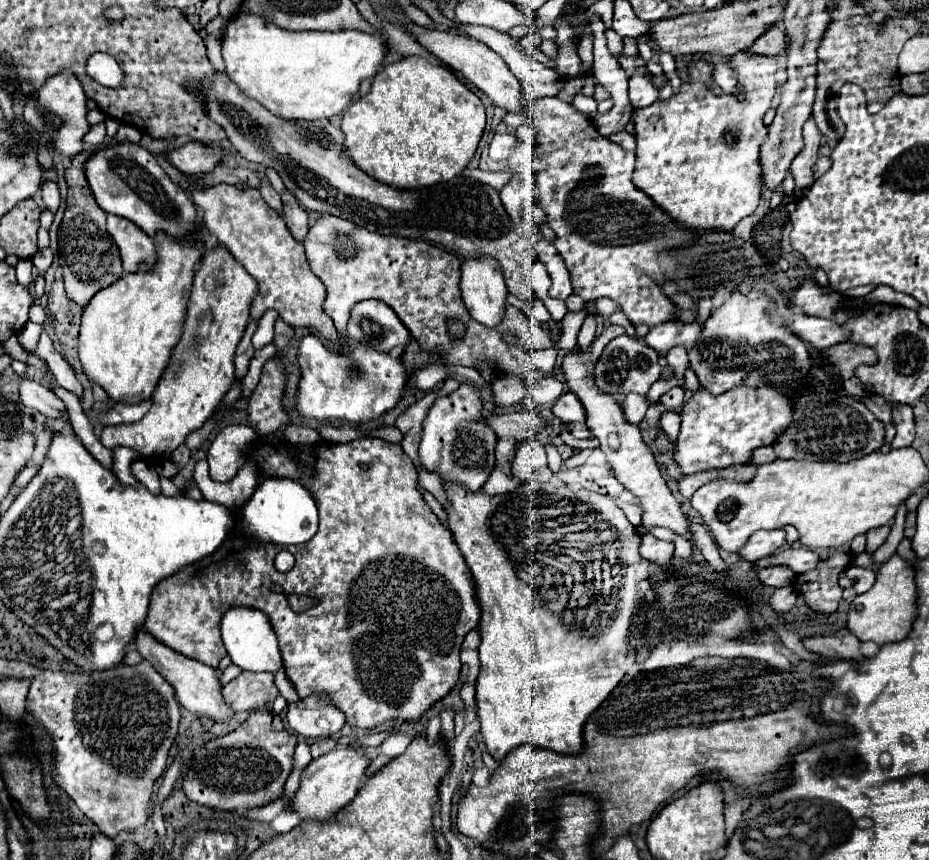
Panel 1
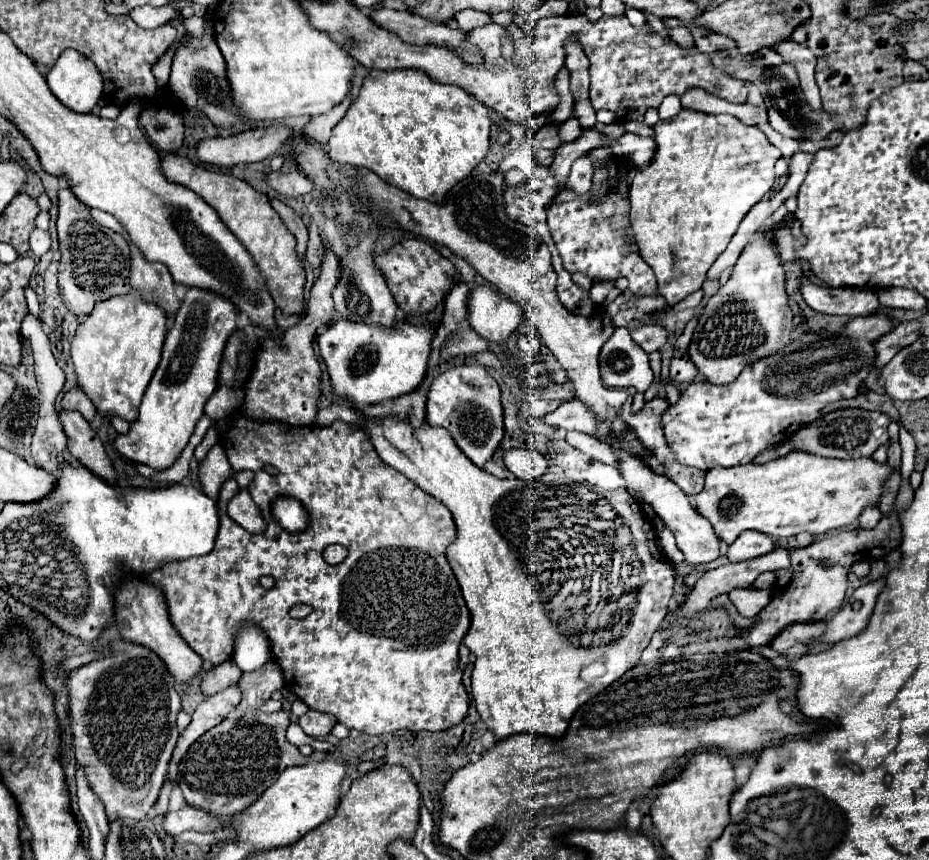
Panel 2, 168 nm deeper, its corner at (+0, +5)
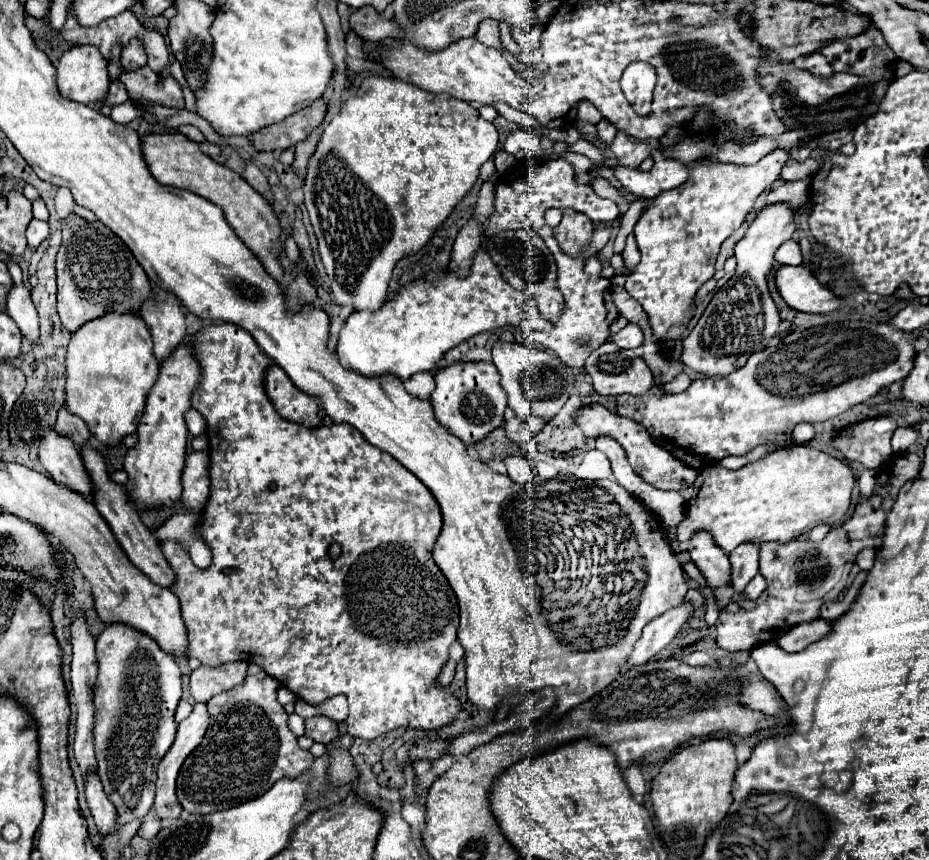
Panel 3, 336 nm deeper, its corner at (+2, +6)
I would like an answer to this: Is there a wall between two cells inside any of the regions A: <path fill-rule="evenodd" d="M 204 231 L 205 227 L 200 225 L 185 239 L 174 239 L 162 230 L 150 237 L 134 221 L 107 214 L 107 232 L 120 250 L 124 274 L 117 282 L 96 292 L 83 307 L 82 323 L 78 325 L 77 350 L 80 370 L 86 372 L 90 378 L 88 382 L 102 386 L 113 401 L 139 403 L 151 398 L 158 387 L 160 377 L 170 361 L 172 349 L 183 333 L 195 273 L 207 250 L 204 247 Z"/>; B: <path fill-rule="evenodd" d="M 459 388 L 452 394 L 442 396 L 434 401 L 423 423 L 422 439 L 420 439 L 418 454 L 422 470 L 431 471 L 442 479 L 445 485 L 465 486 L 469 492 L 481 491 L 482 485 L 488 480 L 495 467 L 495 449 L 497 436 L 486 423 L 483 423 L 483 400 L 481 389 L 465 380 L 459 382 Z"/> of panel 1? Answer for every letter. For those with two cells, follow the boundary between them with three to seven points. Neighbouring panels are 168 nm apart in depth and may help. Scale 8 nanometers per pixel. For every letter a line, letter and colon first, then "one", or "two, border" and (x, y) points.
A: two, border (153, 237), (154, 262), (148, 265), (143, 262), (136, 270), (124, 274)
B: one

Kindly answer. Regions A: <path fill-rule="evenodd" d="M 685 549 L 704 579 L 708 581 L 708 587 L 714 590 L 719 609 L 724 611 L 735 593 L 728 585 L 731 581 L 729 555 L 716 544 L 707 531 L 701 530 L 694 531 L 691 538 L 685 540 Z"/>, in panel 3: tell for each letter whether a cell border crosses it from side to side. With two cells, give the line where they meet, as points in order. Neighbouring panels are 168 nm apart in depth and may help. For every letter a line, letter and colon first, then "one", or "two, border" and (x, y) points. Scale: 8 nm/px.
A: one

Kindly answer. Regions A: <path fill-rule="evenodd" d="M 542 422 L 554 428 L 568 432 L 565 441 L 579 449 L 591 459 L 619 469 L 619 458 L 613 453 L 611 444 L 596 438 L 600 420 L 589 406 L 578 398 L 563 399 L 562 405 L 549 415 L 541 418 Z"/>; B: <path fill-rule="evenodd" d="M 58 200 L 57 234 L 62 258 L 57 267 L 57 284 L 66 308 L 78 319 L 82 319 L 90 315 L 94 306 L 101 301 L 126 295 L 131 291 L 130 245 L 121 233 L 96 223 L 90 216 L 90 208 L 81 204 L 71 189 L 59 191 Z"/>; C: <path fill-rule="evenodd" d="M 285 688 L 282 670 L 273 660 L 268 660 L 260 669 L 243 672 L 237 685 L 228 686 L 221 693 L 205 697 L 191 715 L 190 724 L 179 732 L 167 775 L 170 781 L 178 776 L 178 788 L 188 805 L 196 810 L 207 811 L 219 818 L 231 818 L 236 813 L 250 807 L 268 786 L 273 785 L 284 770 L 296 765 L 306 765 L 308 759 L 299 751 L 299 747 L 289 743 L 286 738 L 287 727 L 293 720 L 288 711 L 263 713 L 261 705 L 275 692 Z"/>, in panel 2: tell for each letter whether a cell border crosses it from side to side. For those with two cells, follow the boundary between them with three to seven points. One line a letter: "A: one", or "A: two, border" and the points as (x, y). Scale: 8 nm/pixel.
A: two, border (568, 432), (574, 430), (595, 437)
B: one
C: two, border (237, 684), (241, 693), (239, 701), (220, 722), (187, 749), (176, 767), (178, 775)

